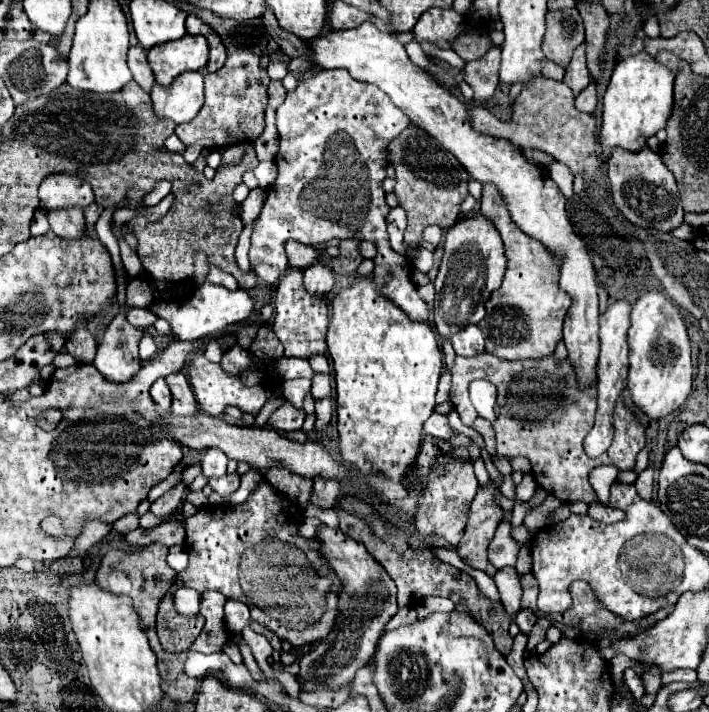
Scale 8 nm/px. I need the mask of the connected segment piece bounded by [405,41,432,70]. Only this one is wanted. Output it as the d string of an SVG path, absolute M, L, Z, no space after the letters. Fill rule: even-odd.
M411 41L409 43L407 43L405 45L405 49L406 49L406 52L409 56L409 58L411 59L411 61L413 63L415 63L416 65L418 65L419 67L421 68L425 68L427 70L427 65L425 65L427 62L429 64L429 62L432 62L430 61L430 59L428 59L428 57L426 56L423 56L423 51L420 47L420 45L415 42L415 41ZM424 58L427 58L427 60L424 60Z

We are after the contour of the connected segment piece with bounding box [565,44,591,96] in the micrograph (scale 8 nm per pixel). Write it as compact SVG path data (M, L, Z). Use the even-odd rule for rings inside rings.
M581 44L581 46L575 50L569 68L565 68L565 82L567 82L567 86L573 90L575 96L591 82L589 70L587 70L587 64L585 64L585 44Z

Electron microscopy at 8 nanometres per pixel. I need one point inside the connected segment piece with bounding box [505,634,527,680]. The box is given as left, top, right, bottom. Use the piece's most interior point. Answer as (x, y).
(515, 658)

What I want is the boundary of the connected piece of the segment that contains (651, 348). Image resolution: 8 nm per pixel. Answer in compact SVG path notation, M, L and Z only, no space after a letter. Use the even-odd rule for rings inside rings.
M649 290L635 302L627 342L629 342L627 388L631 390L633 402L649 418L663 418L681 408L691 392L693 382L691 348L687 338L687 326L681 318L679 306L663 290Z

